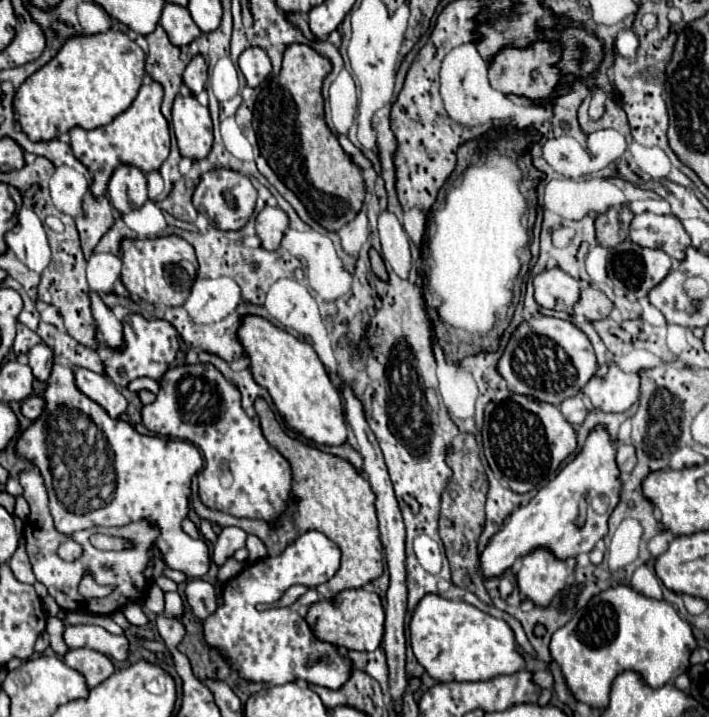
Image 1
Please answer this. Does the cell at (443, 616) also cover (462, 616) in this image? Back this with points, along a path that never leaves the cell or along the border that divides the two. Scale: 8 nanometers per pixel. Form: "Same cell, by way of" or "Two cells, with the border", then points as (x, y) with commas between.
Same cell, by way of (450, 618)

